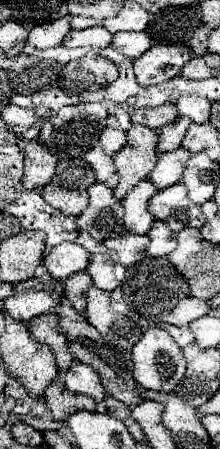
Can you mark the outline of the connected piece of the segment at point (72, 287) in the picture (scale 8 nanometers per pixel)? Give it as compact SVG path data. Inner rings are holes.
M80 270L76 274L72 274L68 280L66 280L66 290L64 290L64 296L70 300L70 304L78 310L78 312L84 312L86 310L86 294L88 294L88 288L92 286L92 278L86 270Z

